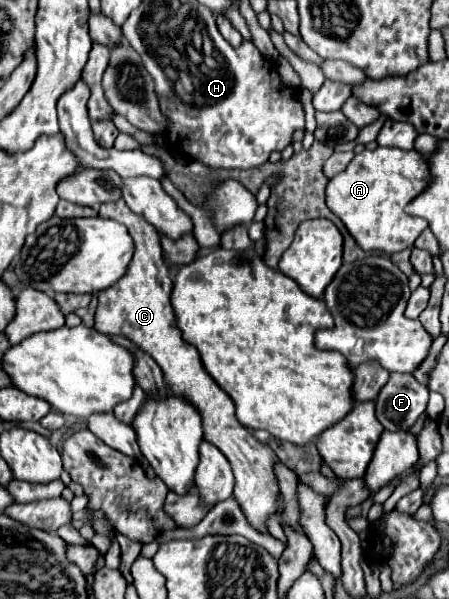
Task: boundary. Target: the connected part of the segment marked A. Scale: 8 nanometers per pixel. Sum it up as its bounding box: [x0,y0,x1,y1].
[327,147,433,253]

